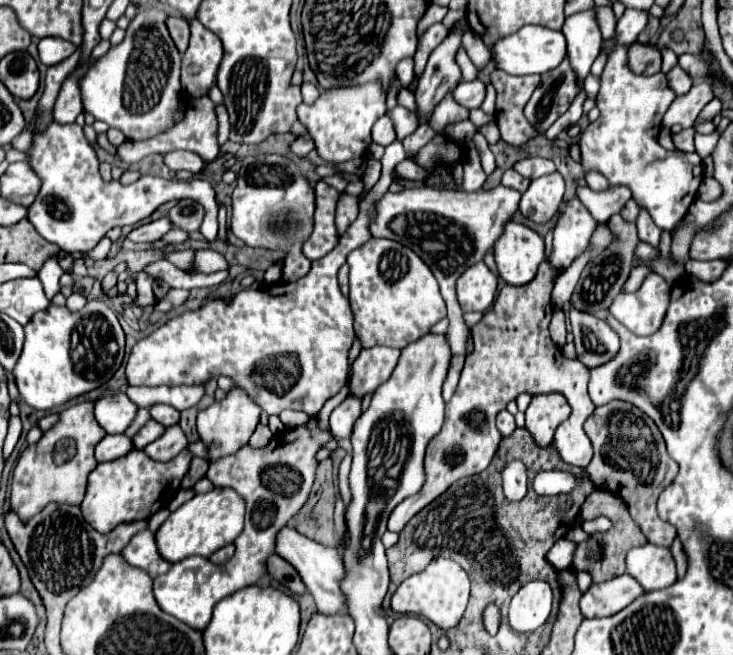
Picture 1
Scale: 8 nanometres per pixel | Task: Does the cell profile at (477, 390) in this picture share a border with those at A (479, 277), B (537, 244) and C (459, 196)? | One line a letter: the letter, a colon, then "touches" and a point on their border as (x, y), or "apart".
A: touches (492, 304)
B: touches (530, 280)
C: touches (471, 335)

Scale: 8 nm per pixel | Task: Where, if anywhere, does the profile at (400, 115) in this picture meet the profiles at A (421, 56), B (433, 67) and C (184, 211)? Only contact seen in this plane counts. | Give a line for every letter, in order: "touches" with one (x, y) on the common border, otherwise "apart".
A: apart
B: touches (417, 116)
C: apart

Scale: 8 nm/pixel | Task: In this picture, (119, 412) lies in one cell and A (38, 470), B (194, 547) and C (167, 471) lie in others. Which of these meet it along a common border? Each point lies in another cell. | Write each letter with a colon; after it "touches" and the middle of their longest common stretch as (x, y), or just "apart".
A: touches (97, 421)
B: apart
C: apart

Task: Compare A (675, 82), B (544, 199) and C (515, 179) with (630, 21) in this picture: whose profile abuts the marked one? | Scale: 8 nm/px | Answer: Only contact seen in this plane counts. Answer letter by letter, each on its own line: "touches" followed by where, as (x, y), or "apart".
A: apart
B: apart
C: apart

